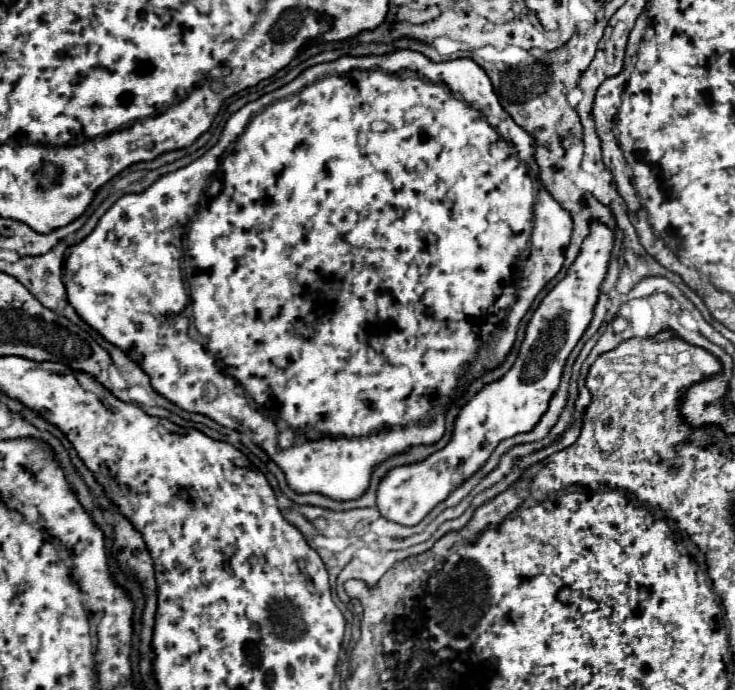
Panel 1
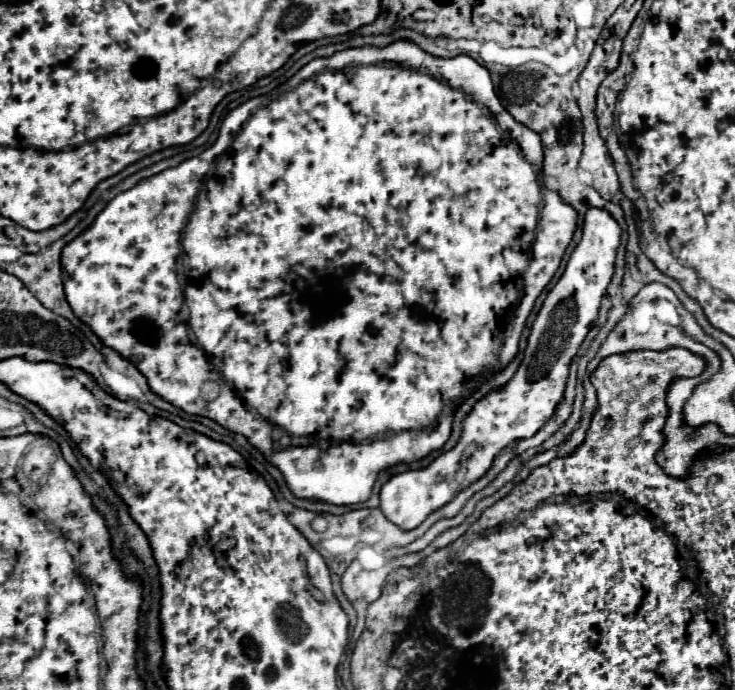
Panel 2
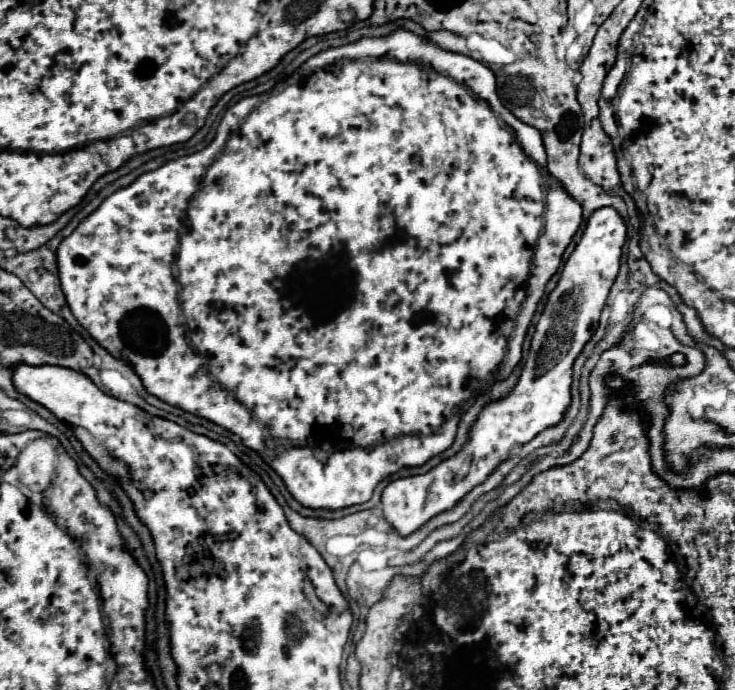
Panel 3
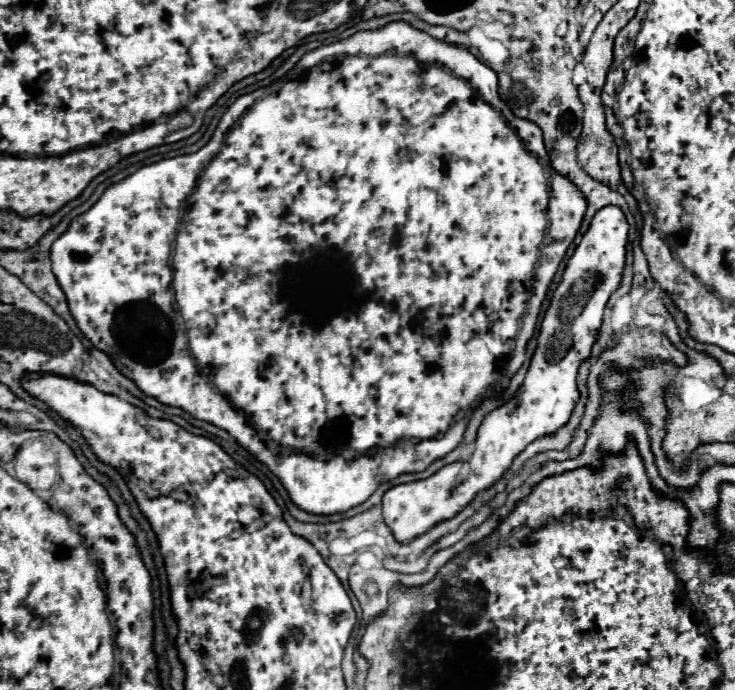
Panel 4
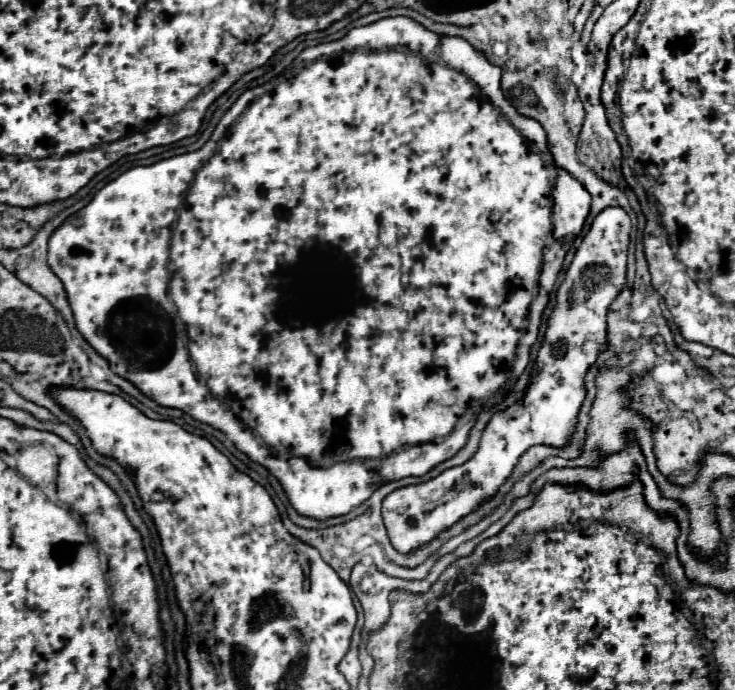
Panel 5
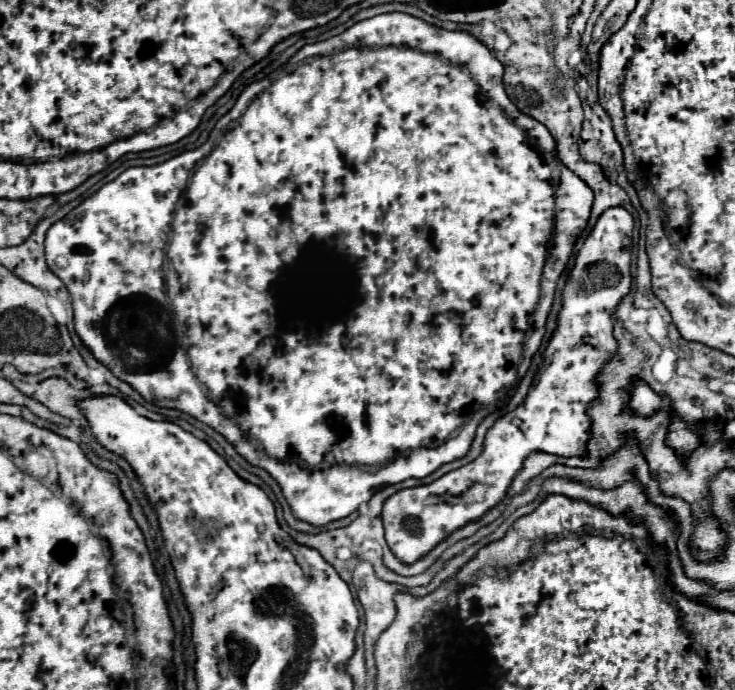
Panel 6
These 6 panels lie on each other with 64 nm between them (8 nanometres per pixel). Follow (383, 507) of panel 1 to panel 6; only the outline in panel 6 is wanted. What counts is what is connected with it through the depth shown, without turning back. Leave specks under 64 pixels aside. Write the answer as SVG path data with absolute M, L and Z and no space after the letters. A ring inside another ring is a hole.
M608 208L596 222L594 230L586 238L584 246L580 248L576 256L576 264L568 276L568 282L564 286L564 308L558 316L558 328L548 342L548 348L544 352L544 360L534 376L534 384L524 400L522 406L518 406L514 412L508 412L502 416L486 434L484 440L484 452L470 464L448 472L440 480L426 484L426 486L416 486L416 488L406 488L396 492L384 502L382 508L382 522L384 522L384 536L394 552L394 556L404 562L404 564L414 564L418 558L426 556L434 546L438 546L444 538L448 538L454 530L480 520L488 510L492 510L496 504L502 502L502 498L508 492L510 482L514 476L522 470L524 460L532 452L546 452L546 454L556 454L562 458L572 458L572 456L586 456L586 444L590 440L590 426L592 418L588 416L588 404L598 398L598 384L596 376L604 370L606 362L612 360L618 352L618 342L614 338L614 322L612 316L620 304L620 300L630 292L632 288L632 276L630 276L630 246L632 246L632 228L634 220L626 212L626 208ZM482 484L484 486L484 496L482 500L468 500L468 492L472 486Z

